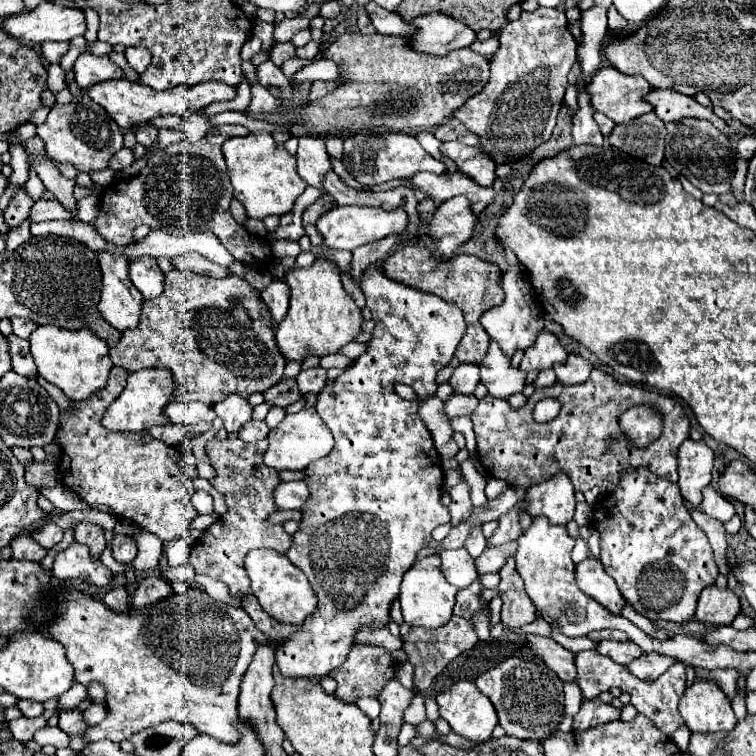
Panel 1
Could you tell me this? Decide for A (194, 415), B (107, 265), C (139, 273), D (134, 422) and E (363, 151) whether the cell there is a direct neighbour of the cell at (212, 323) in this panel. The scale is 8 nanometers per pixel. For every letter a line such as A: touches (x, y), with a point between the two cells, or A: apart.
A: touches (193, 401)
B: touches (138, 321)
C: touches (161, 292)
D: touches (160, 367)
E: apart

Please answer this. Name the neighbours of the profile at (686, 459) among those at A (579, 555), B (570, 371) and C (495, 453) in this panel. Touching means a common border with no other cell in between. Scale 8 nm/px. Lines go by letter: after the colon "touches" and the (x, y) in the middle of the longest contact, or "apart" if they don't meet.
A: apart
B: apart
C: touches (676, 459)

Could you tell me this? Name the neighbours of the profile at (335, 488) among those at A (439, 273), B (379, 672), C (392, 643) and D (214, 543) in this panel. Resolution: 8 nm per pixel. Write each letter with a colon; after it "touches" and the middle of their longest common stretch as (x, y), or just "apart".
A: touches (435, 295)
B: touches (346, 658)
C: touches (368, 629)
D: touches (289, 544)

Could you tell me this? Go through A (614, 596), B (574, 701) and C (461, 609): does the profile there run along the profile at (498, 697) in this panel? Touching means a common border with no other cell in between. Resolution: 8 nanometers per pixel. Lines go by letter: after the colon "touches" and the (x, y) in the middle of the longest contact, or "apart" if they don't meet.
A: apart
B: touches (563, 698)
C: apart

